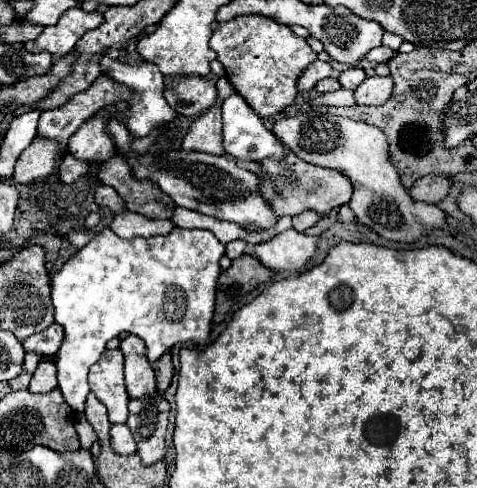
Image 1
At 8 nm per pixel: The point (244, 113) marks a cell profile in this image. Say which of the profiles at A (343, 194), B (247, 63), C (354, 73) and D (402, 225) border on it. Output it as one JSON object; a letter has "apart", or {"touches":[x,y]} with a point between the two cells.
{"A":{"touches":[274,158]},"B":{"touches":[248,104]},"C":"apart","D":{"touches":[279,140]}}

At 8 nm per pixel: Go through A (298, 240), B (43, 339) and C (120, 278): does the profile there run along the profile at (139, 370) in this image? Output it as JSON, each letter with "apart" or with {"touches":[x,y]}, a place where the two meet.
{"A":"apart","B":"apart","C":{"touches":[144,345]}}

